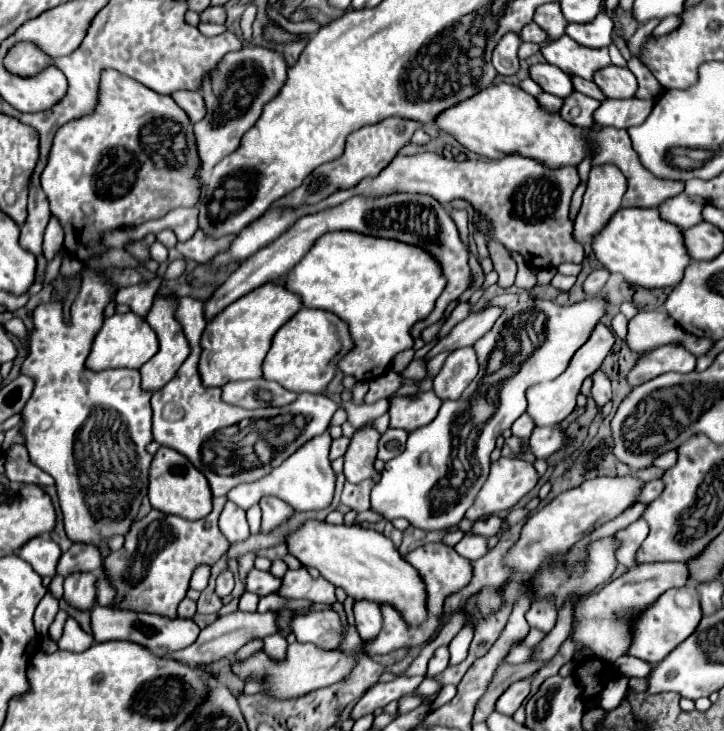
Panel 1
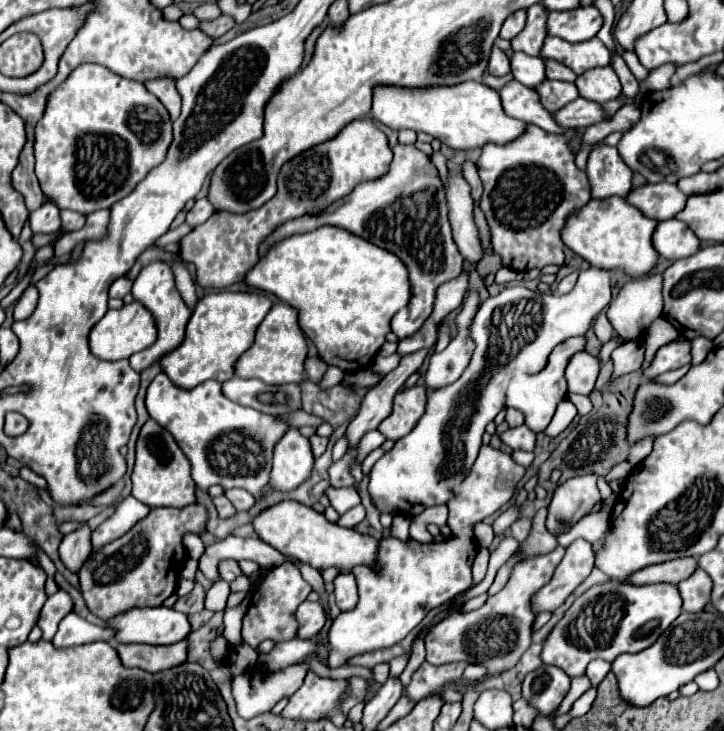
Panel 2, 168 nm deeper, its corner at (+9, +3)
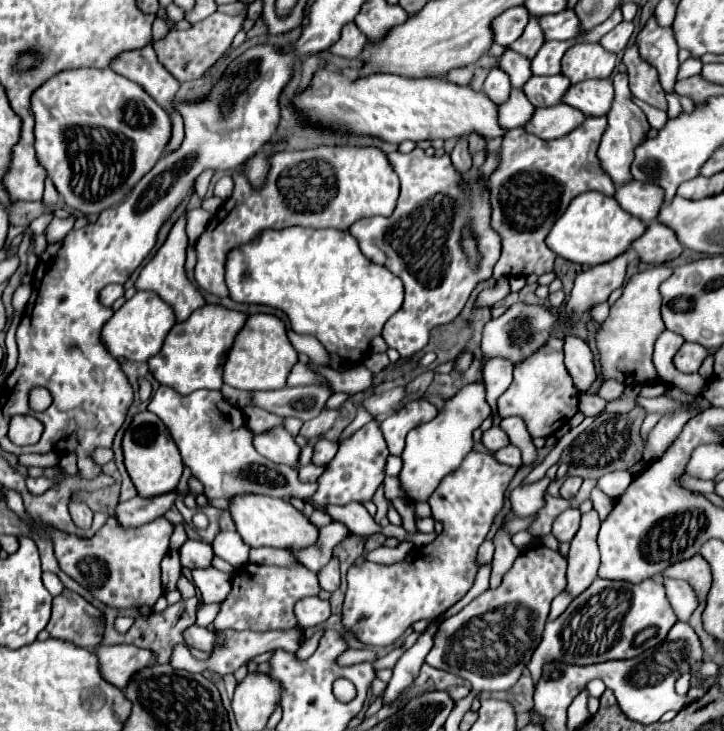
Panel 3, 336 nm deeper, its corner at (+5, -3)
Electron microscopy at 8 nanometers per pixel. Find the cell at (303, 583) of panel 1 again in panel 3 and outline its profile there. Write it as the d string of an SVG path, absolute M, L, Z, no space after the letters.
M255 563L243 565L233 575L233 591L221 603L221 611L215 617L215 629L235 629L235 631L287 631L297 629L299 623L295 619L293 607L297 601L305 597L319 595L321 587L317 575L307 571L303 565L293 569L283 567L261 567Z

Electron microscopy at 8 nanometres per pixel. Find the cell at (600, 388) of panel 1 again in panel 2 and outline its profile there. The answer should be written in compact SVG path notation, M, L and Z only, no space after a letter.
M587 351L575 353L575 357L571 357L565 369L569 391L579 393L579 395L591 393L591 389L595 387L597 375L599 375L599 361L591 357L591 353Z

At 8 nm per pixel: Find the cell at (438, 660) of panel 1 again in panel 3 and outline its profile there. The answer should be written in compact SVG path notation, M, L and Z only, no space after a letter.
M545 545L521 553L497 589L487 589L439 625L427 665L467 679L475 693L511 689L539 645L549 605L565 587L565 571L567 559Z

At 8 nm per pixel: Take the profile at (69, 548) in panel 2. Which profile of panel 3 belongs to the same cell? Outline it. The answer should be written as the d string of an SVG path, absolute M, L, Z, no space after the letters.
M71 501L69 511L71 511L71 517L73 517L73 523L79 529L89 529L91 527L91 523L93 523L93 511L87 505L77 503L77 501Z

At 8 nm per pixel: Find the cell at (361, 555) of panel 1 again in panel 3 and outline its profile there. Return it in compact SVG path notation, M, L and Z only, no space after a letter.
M241 495L231 499L229 507L239 535L249 547L277 547L301 551L319 541L319 527L309 521L305 513L295 509L289 501L263 497L263 495Z

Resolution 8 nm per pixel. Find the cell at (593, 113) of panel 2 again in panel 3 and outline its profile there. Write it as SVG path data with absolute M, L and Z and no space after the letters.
M559 103L555 107L535 109L535 119L531 119L525 129L539 135L541 139L557 139L577 129L585 119L587 115L579 109L569 107L567 103Z

